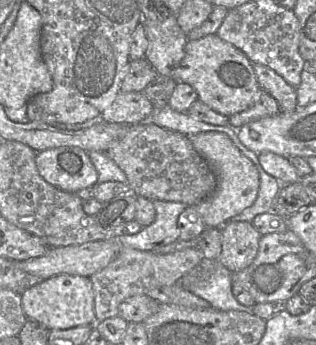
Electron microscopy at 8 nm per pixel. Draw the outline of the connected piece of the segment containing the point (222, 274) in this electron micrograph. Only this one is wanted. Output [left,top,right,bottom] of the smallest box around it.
[185,260,252,312]

